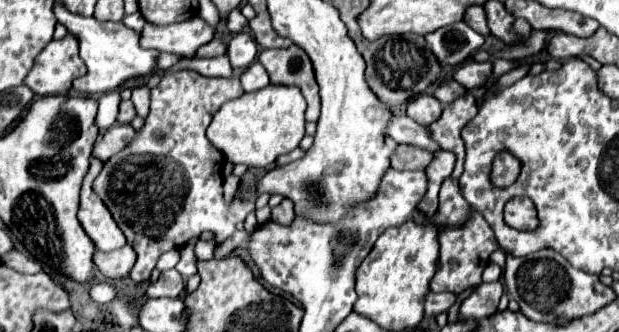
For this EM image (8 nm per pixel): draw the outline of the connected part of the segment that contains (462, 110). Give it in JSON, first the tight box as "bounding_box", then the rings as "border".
{"bounding_box":[429,94,479,180],"border":[[[465,94],[455,102],[451,102],[449,106],[445,106],[441,118],[429,126],[433,140],[437,140],[443,150],[455,152],[457,156],[455,170],[451,175],[456,180],[463,172],[463,160],[465,160],[465,144],[461,138],[461,130],[467,122],[471,122],[477,116],[477,112],[479,112],[477,100],[471,94]]]}

